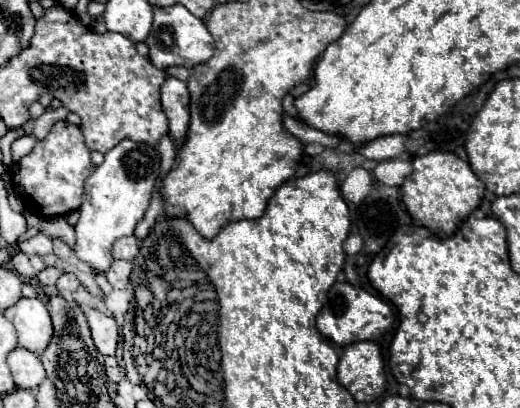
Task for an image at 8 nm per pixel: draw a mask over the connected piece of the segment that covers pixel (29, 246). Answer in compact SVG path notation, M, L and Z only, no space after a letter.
M44 235L24 239L24 241L20 241L18 247L22 253L28 253L28 255L50 255L52 253L52 241Z

